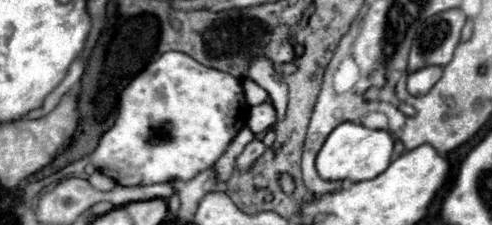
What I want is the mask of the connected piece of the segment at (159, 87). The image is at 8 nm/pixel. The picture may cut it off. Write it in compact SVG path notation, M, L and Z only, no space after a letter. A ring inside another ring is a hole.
M168 51L122 91L118 119L88 159L124 187L190 181L224 153L238 129L246 125L248 109L236 77L210 69L186 53Z

